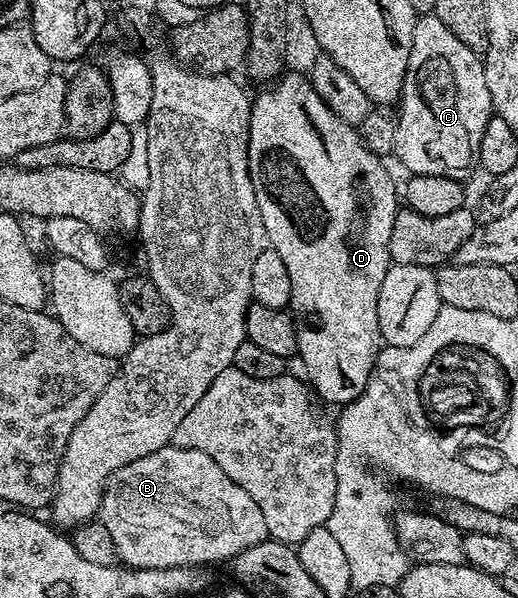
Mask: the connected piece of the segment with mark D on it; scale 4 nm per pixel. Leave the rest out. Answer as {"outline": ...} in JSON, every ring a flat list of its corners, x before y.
{"outline":[[292,70,286,71,276,82,262,87,258,96,254,95,249,110,249,173,251,186,255,186,255,202,259,202,259,214,263,218,265,238,268,247,273,248,283,258,287,265,287,275,291,277,291,298,288,311,291,313,297,326,297,356,305,367,303,373,310,389,318,397,321,396,329,404,344,406,359,398,367,386,367,378,371,376,373,363,377,360,377,353,383,347,381,331,379,330,379,286,383,286,383,274,387,274,390,266,389,243,391,242,391,226,395,226,395,218,399,211,399,188,393,185,393,176,385,169,386,161,377,156,361,141,361,133,354,125,343,122,319,98,315,86,308,75]]}

